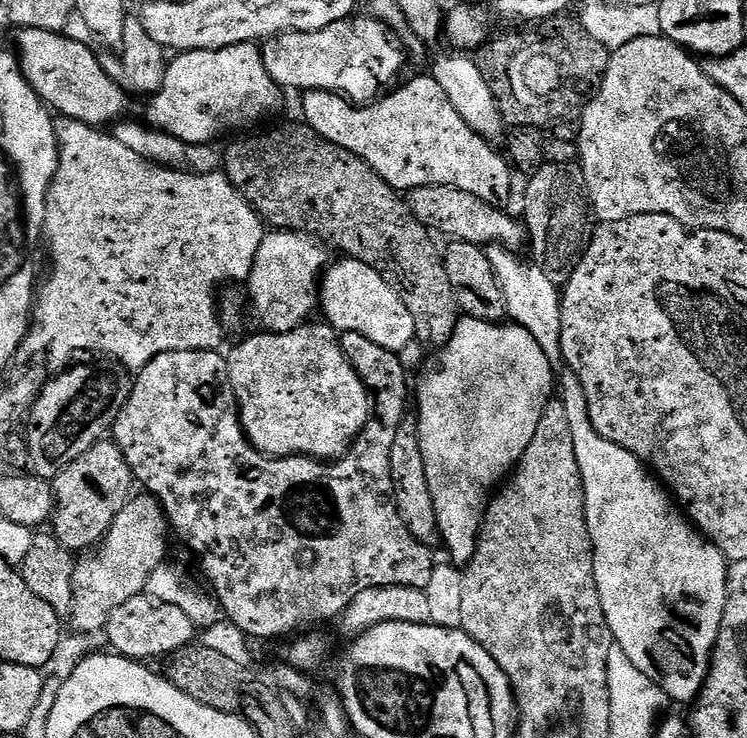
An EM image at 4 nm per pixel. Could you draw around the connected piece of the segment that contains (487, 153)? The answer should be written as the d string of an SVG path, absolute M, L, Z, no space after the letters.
M416 76L409 84L402 85L397 92L391 92L381 95L375 102L357 106L338 92L310 90L302 96L302 120L326 142L334 142L334 146L342 146L342 150L350 150L350 154L362 158L362 162L370 165L390 187L401 193L407 194L413 188L441 184L466 190L474 194L474 198L482 198L482 202L487 204L507 205L504 203L512 196L512 176L514 177L509 161L501 153L500 157L489 141L483 140L477 132L470 130L470 126L466 126L466 122L462 122L462 114L458 114L458 110L450 106L446 90L438 86L433 76Z

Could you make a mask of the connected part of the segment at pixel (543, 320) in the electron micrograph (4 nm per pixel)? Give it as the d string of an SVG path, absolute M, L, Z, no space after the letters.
M489 244L486 248L488 257L490 258L490 266L494 266L494 274L500 283L500 289L504 295L504 301L508 307L508 316L511 323L521 324L526 330L530 330L530 334L534 334L534 339L538 341L538 346L542 346L542 350L546 353L546 358L550 358L550 362L556 366L562 360L562 346L560 345L560 331L562 330L562 310L560 309L561 289L556 288L557 281L551 276L547 276L542 269L537 268L535 263L527 262L523 264L519 260L515 251L509 250L500 244Z

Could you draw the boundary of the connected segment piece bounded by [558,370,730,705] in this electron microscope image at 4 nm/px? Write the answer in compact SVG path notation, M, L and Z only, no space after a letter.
M564 370L558 376L558 388L564 391L564 416L563 419L570 426L570 434L574 438L574 454L578 458L578 466L582 474L582 486L584 487L584 509L586 510L586 526L590 530L590 542L592 543L592 553L594 554L594 582L602 602L602 610L606 614L606 622L612 631L612 638L615 647L626 650L626 658L655 682L665 694L669 701L677 700L680 704L691 705L699 696L704 682L708 678L708 666L712 663L712 651L716 649L716 639L718 630L722 626L722 614L726 606L728 597L728 569L729 561L717 550L710 540L701 536L695 527L686 519L683 511L674 503L673 497L666 491L663 483L643 462L630 450L602 438L594 430L594 426L588 420L588 407L586 406L586 394L582 390L582 382L573 372Z

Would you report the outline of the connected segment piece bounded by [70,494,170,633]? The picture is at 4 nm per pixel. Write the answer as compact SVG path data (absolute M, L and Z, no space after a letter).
M147 494L138 496L129 499L118 518L114 518L112 529L100 541L98 550L85 555L81 559L85 560L76 564L70 621L80 632L103 633L110 614L114 614L122 602L130 602L130 598L141 595L154 570L165 563L170 525L164 506Z

